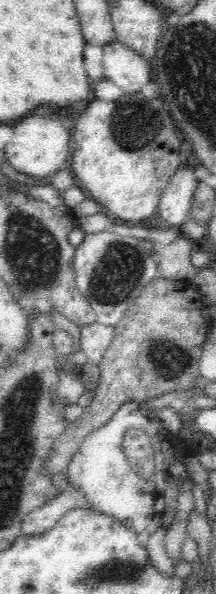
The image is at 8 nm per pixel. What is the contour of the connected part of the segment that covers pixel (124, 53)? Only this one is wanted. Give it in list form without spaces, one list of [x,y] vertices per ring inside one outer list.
[[[117,39],[103,46],[101,67],[103,78],[114,82],[126,93],[140,91],[154,79],[150,62]]]

